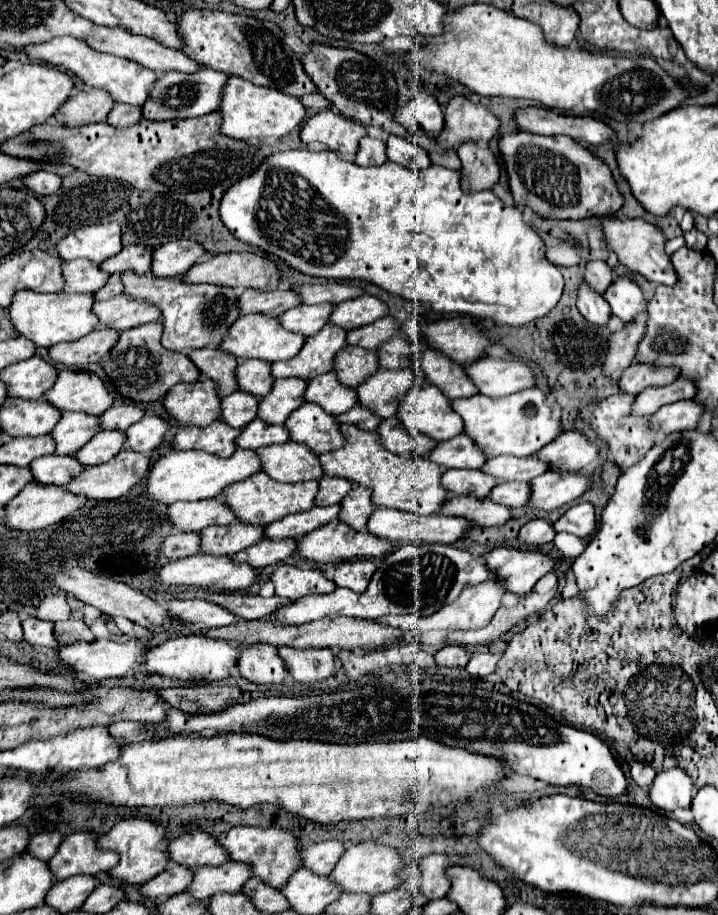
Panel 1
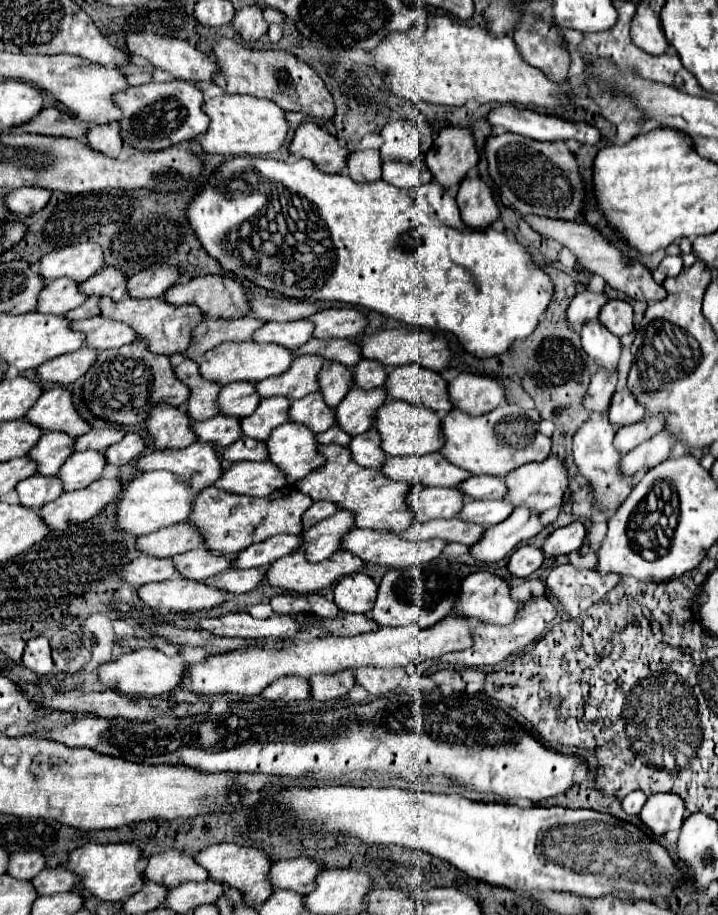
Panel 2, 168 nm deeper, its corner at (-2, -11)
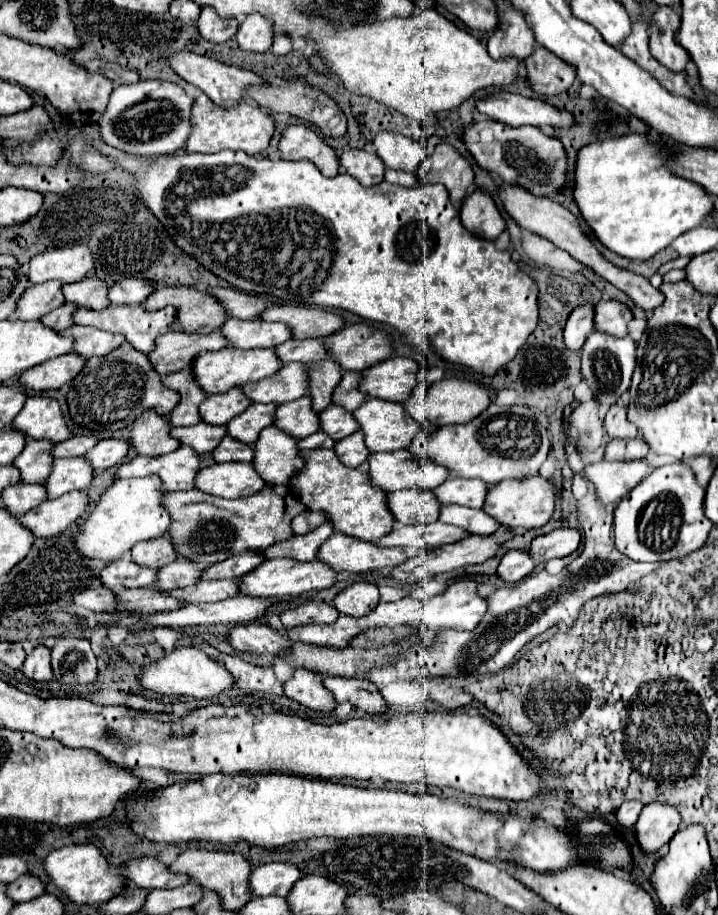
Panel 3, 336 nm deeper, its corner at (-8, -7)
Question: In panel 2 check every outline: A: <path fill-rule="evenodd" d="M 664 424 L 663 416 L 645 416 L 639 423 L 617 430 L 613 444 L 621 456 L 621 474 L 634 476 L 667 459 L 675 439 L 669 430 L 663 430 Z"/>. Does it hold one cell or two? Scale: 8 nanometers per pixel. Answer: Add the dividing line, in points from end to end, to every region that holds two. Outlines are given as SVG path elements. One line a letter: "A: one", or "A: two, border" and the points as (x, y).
A: two, border (663, 430), (642, 441), (621, 456)

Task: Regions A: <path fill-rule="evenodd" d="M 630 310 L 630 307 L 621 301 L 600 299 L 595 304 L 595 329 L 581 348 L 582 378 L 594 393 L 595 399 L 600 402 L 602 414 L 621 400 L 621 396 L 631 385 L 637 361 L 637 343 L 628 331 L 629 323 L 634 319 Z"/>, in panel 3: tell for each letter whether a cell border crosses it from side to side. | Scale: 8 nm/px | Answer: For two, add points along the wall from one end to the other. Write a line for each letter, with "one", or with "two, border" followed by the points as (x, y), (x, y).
A: two, border (595, 328), (615, 336), (629, 335)

